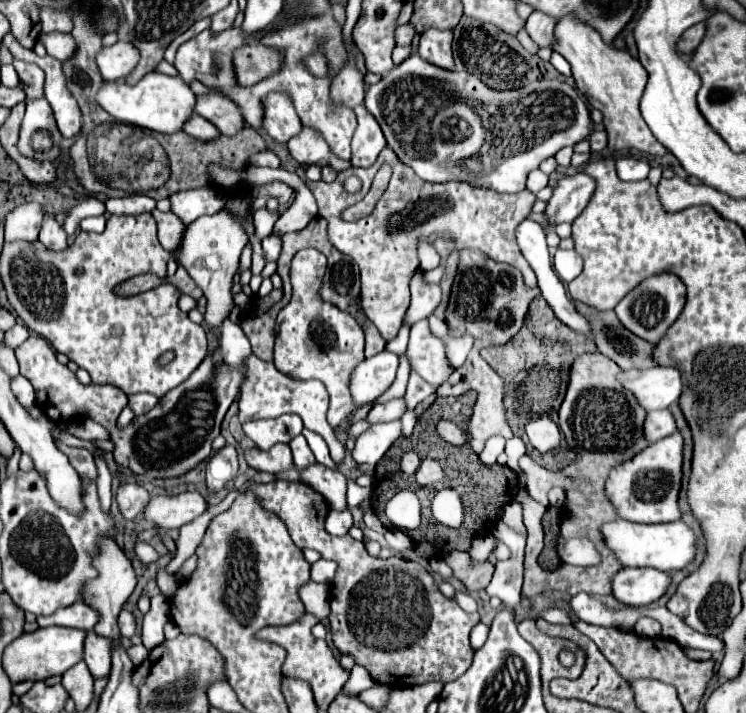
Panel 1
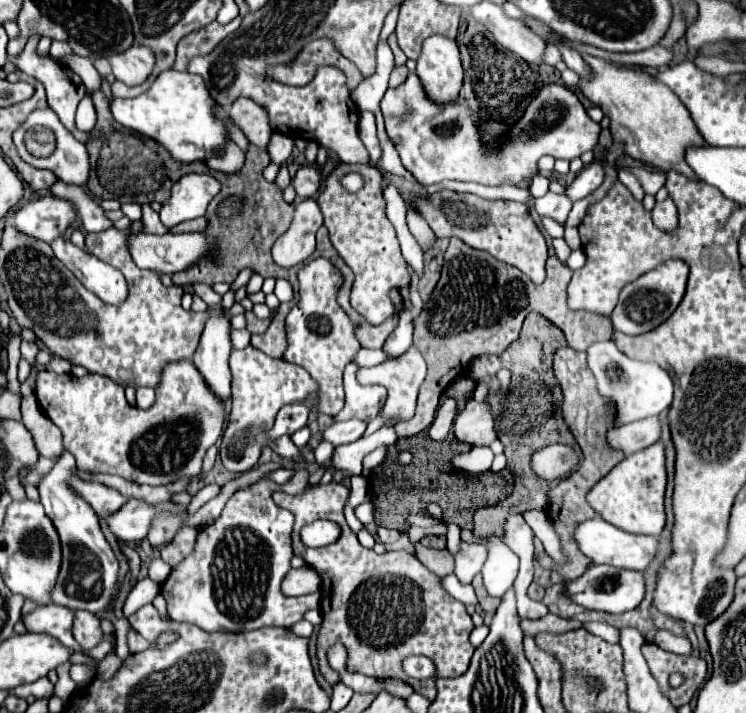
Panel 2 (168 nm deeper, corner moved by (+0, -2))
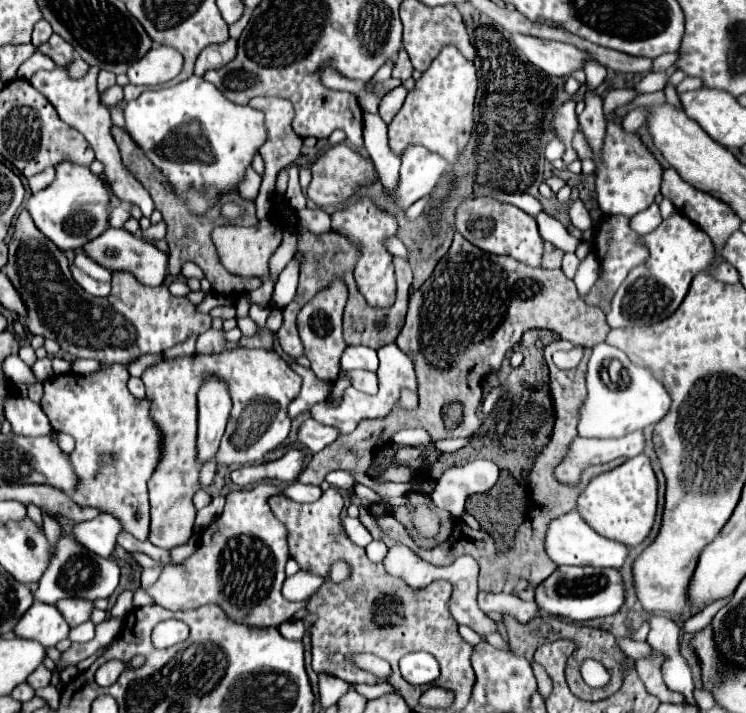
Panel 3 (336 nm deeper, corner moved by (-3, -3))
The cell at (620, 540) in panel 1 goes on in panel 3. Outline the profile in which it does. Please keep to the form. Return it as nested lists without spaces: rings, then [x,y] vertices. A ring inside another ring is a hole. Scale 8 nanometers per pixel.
[[[569,512],[565,516],[559,516],[549,524],[545,548],[547,548],[547,554],[553,562],[571,564],[571,566],[621,568],[629,556],[629,546],[609,540],[609,538],[603,538],[601,534],[593,532],[593,528],[589,528],[589,524],[585,524],[585,520],[581,520],[581,516],[577,512]]]

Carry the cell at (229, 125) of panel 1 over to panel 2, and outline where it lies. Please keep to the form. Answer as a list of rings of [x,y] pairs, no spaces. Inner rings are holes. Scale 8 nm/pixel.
[[[236,99],[230,107],[230,117],[246,133],[248,141],[256,147],[266,149],[272,129],[268,123],[268,111],[252,99]]]

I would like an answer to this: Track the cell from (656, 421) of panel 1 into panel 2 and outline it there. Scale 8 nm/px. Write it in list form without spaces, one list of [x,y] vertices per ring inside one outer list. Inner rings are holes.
[[[658,417],[634,421],[630,425],[622,425],[622,427],[616,427],[616,429],[606,433],[606,443],[612,449],[622,451],[626,455],[632,455],[640,449],[646,449],[648,445],[656,443],[658,439],[660,439],[660,421],[658,421]]]

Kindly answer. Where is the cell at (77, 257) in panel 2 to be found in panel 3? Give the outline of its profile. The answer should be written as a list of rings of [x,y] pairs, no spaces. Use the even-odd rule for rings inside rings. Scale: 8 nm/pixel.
[[[71,264],[71,272],[73,272],[75,282],[77,282],[85,292],[89,292],[89,294],[93,294],[93,296],[107,296],[107,294],[111,292],[111,284],[109,284],[109,282],[99,282],[99,280],[87,276],[87,274],[81,272],[75,264]]]

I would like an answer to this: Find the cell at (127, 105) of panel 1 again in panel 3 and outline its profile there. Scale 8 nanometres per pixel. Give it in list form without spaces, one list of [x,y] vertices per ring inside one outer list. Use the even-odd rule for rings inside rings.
[[[199,76],[163,90],[147,90],[137,100],[127,102],[125,130],[161,168],[175,186],[175,194],[187,200],[193,214],[203,214],[223,192],[237,188],[253,154],[265,142],[263,114],[251,106],[229,102]]]

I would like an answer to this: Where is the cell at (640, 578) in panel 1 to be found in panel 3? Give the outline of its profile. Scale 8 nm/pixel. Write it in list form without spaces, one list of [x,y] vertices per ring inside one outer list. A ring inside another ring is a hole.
[[[559,566],[543,584],[535,590],[537,606],[553,616],[565,616],[577,622],[603,618],[615,614],[625,604],[625,582],[615,568],[593,568],[593,566]]]

